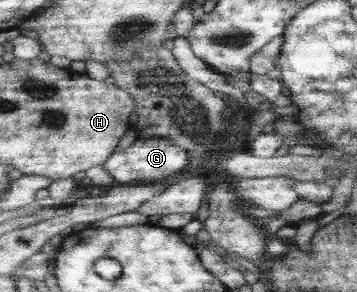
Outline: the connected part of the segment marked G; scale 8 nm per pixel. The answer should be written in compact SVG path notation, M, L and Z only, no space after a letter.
M137 138L128 148L116 150L106 163L104 169L111 173L118 184L145 184L161 182L189 169L192 164L186 148L172 143L169 138Z

